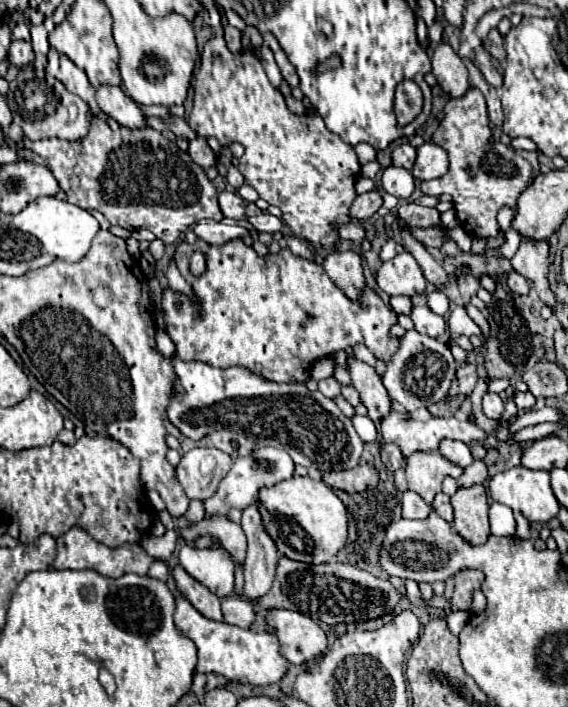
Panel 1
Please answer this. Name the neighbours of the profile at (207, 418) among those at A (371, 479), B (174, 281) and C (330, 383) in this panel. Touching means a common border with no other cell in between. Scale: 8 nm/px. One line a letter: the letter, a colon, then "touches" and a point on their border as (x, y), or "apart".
A: touches (341, 469)
B: apart
C: touches (324, 394)

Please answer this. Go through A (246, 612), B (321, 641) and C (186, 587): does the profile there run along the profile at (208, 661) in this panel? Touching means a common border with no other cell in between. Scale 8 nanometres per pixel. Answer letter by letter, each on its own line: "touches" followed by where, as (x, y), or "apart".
A: touches (235, 625)
B: touches (279, 647)
C: touches (199, 611)

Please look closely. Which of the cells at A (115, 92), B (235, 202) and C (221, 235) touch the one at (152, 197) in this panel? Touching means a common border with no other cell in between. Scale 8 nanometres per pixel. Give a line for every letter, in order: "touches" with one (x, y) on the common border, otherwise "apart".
A: touches (133, 128)
B: touches (219, 205)
C: touches (206, 219)

